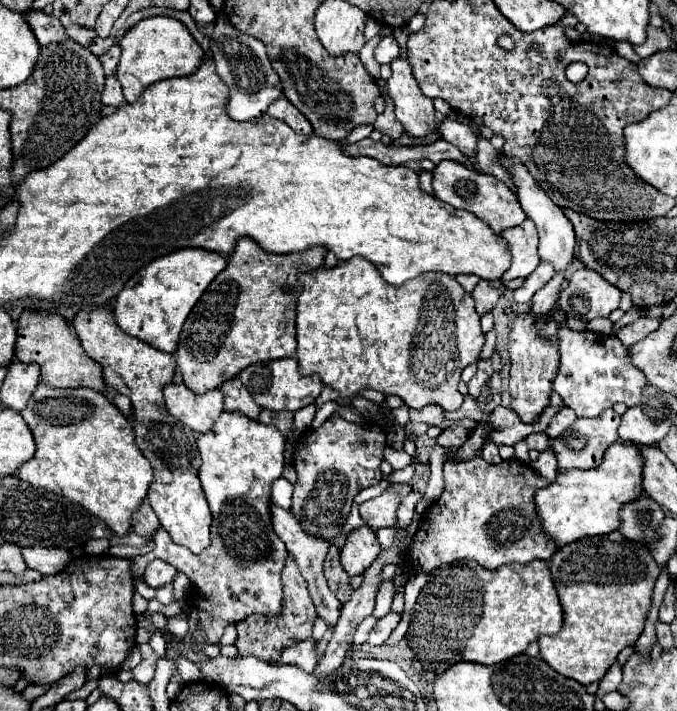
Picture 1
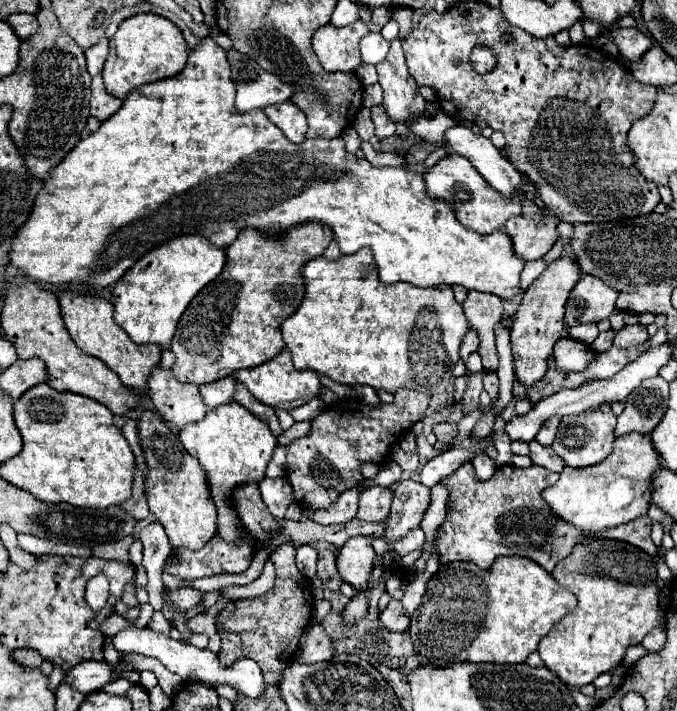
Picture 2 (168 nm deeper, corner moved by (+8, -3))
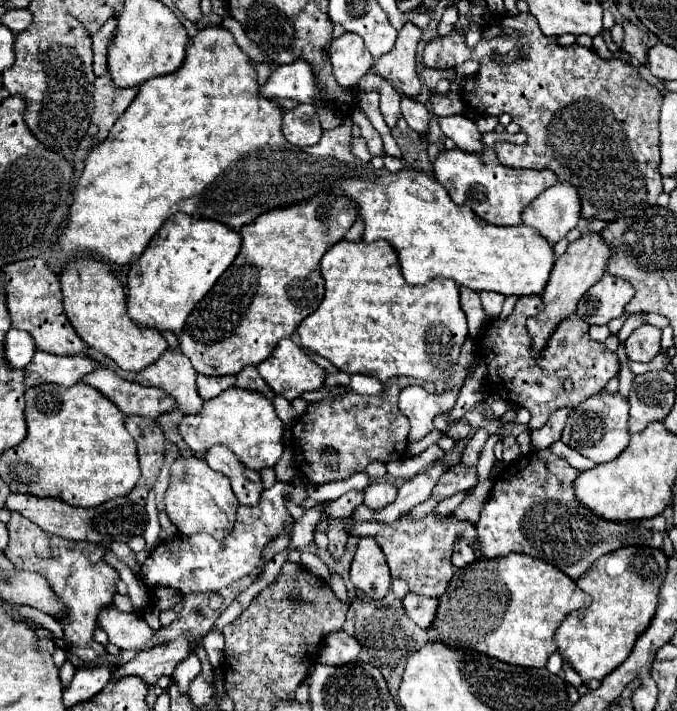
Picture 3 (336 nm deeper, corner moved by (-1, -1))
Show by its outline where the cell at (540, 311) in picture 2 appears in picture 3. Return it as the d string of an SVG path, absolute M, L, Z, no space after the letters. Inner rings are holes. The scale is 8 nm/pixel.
M585 234L579 240L575 240L573 244L569 244L567 252L555 262L551 276L549 276L549 282L541 294L543 308L537 316L531 316L527 320L527 330L529 330L529 336L533 340L531 354L535 358L539 358L541 350L547 346L547 342L549 342L551 334L555 332L555 328L559 326L559 322L565 320L567 316L575 314L575 308L577 308L577 302L581 300L581 296L589 290L589 286L593 286L603 276L603 272L607 268L609 254L611 254L609 246L603 244L599 234Z

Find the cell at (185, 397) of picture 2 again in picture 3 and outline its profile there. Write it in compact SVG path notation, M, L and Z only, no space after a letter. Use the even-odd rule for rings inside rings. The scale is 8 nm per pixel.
M165 350L161 358L135 376L139 384L157 386L175 398L175 410L181 414L199 414L203 408L203 398L197 392L197 372L193 370L189 358L179 350Z

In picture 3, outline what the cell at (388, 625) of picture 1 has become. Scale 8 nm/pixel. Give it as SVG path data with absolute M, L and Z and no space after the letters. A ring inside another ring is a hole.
M409 592L403 598L403 608L405 614L419 626L419 628L429 628L433 618L435 618L435 610L437 610L437 598L429 598L429 596L419 596Z

